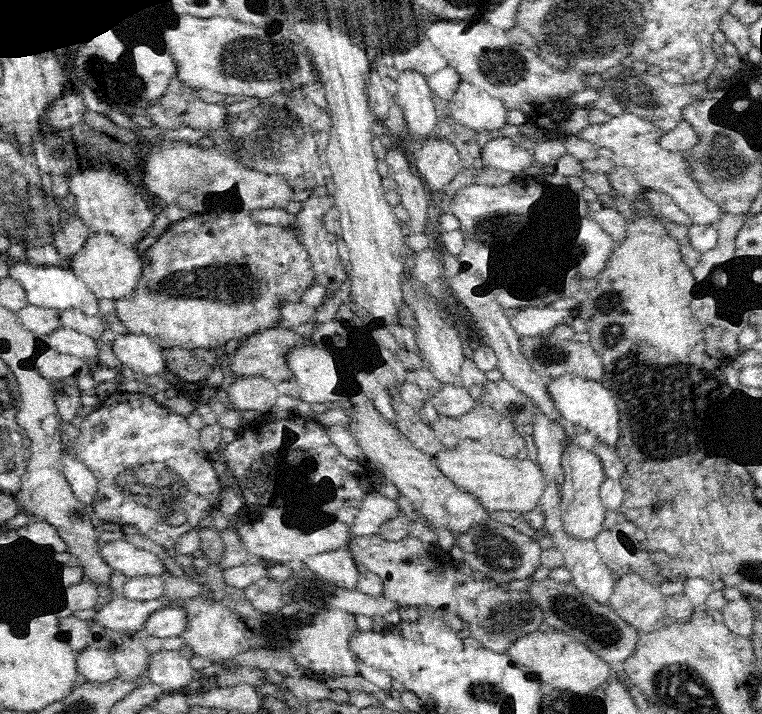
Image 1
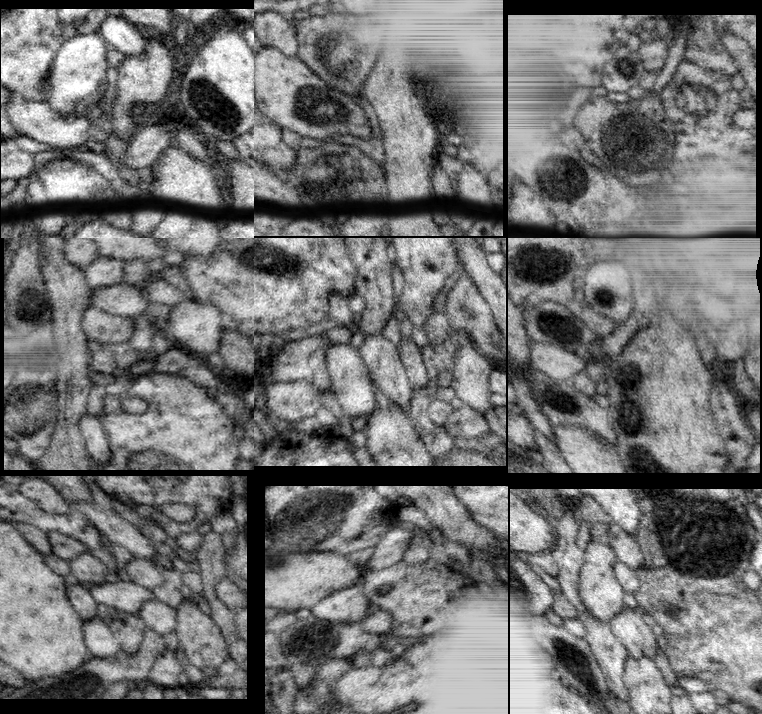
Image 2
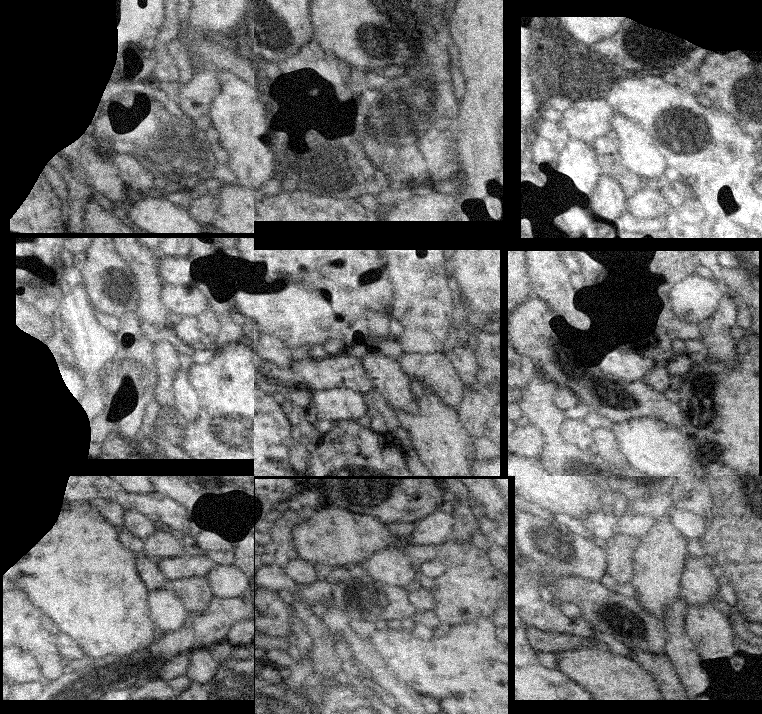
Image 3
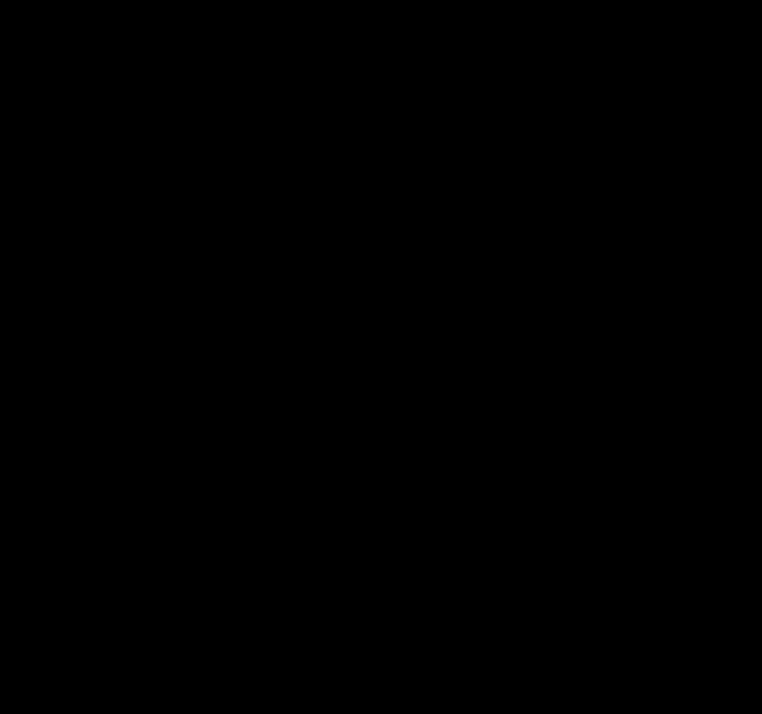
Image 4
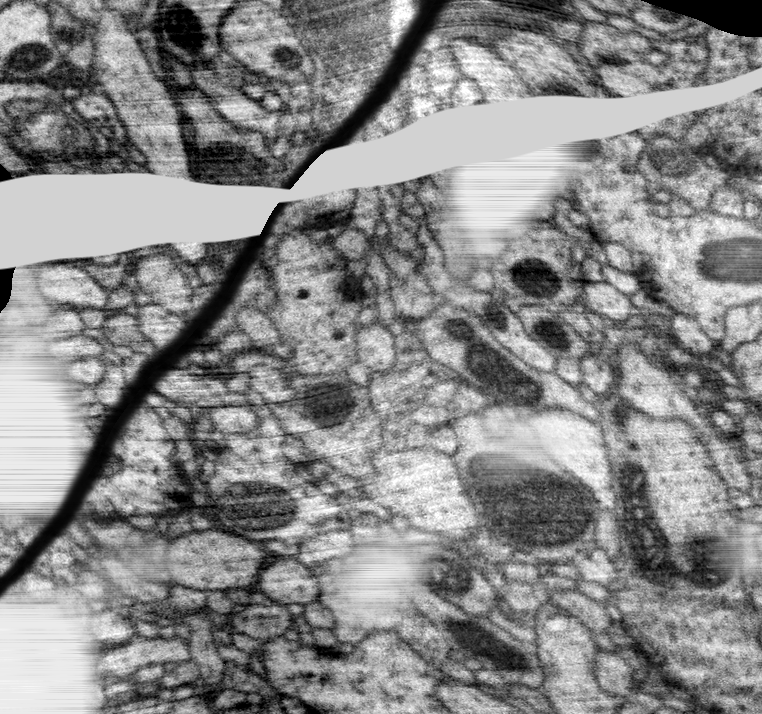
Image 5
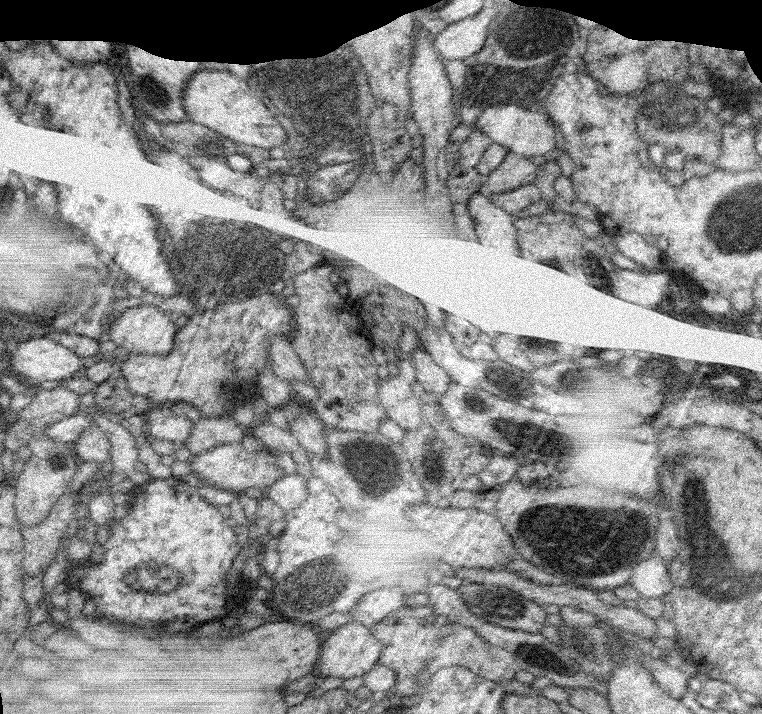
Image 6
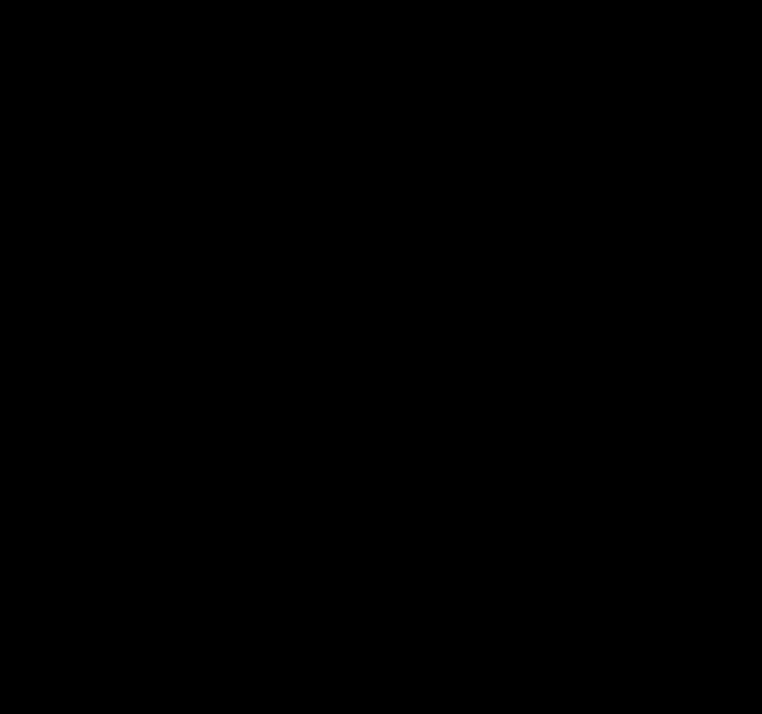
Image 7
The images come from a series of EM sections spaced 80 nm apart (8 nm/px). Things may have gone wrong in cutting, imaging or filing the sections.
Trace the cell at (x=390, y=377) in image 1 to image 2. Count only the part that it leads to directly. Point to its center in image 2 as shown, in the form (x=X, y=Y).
(x=418, y=375)

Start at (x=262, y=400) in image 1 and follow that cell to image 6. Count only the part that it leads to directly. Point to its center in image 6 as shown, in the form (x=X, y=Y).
(x=291, y=492)

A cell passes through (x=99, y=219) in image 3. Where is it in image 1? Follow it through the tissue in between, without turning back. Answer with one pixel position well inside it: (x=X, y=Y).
(x=44, y=492)

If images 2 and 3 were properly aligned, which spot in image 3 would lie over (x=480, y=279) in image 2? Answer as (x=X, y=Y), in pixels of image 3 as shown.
(x=557, y=302)

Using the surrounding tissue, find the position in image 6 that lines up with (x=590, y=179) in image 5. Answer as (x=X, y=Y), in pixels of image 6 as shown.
(x=598, y=160)

